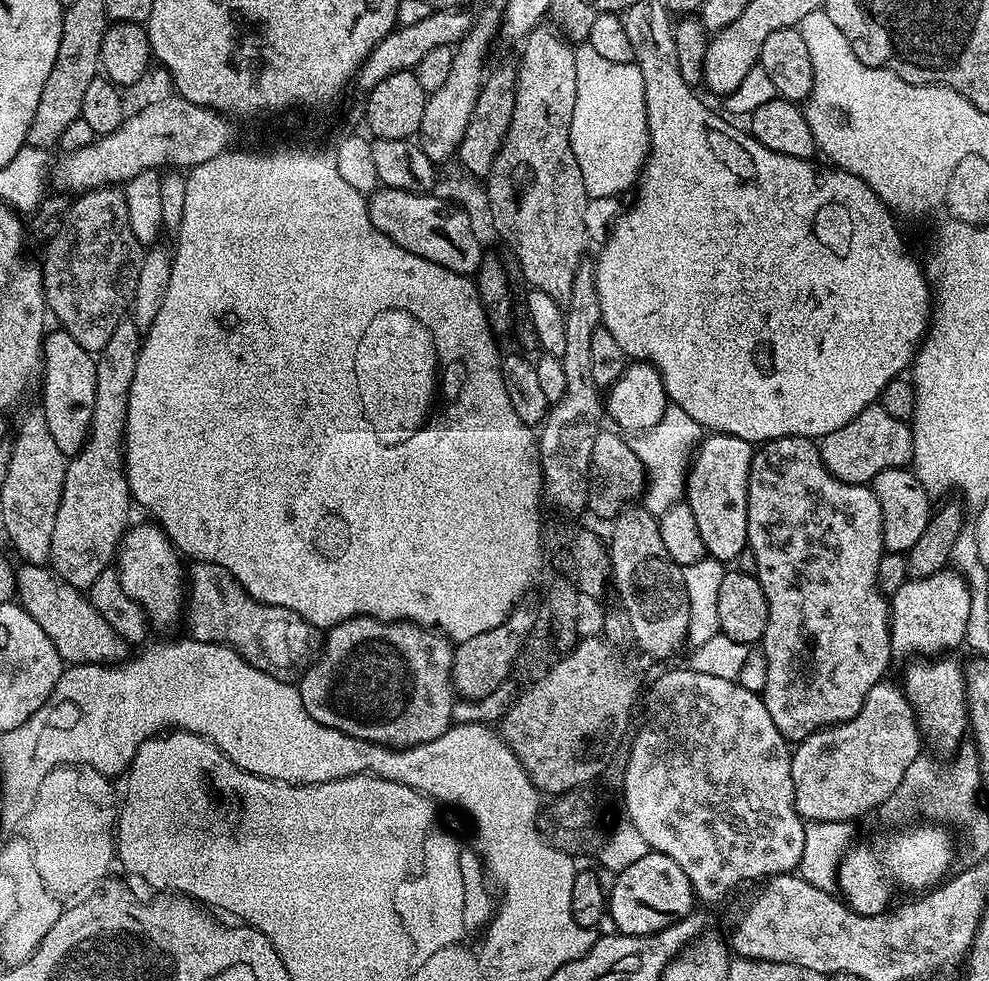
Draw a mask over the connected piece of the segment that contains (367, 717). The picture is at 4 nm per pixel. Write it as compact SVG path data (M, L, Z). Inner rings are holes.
M355 616L349 620L343 620L341 624L335 624L333 628L327 629L322 647L318 655L308 665L303 676L298 681L302 706L306 706L306 714L314 718L322 726L330 726L342 734L350 734L354 738L362 738L366 742L385 744L388 748L413 748L426 742L434 742L434 738L442 738L446 730L452 727L452 700L454 701L454 689L452 686L452 656L454 653L453 641L439 631L431 628L423 628L421 624L412 624L409 620L379 620L373 616Z

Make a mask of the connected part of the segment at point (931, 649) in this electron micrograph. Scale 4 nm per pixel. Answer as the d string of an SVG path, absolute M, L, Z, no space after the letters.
M955 570L930 574L926 578L909 579L890 597L890 619L892 621L892 650L897 657L936 658L948 654L951 648L961 647L966 634L966 618L970 618L971 590L963 576Z

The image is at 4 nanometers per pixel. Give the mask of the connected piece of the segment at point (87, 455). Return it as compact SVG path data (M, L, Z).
M131 318L121 320L118 330L95 357L94 418L82 450L67 461L62 482L58 518L50 538L50 567L67 584L88 589L117 559L120 541L130 527L128 511L134 501L124 473L124 424L128 421L130 382L134 380L136 354L142 329Z

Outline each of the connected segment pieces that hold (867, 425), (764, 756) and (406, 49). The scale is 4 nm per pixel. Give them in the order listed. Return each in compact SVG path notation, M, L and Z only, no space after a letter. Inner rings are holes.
M879 402L872 404L858 418L850 418L846 426L826 434L818 444L820 457L842 482L871 485L872 480L887 468L908 468L912 462L912 430L905 421L886 414Z
M689 666L676 668L660 675L652 684L649 692L644 696L647 706L645 711L645 722L634 740L631 754L624 765L624 802L626 804L625 815L631 824L636 826L640 835L647 842L651 851L666 854L674 859L678 866L688 878L693 888L693 895L706 904L716 904L724 899L736 886L756 880L763 881L769 876L781 874L792 874L799 869L802 850L806 850L806 834L804 833L806 824L796 813L794 806L794 792L780 792L780 788L752 788L752 796L744 796L744 776L788 776L792 754L789 745L786 743L784 735L774 726L774 718L770 718L770 710L766 710L761 695L757 692L746 690L736 680L718 678L703 672L696 672Z
M432 10L429 16L420 22L413 25L401 24L393 28L362 61L354 77L354 84L361 88L361 93L367 94L374 86L378 86L378 82L382 82L382 78L386 78L390 74L415 70L418 62L422 62L425 54L434 50L435 47L452 48L459 44L462 37L470 30L473 19L473 13L468 10Z

